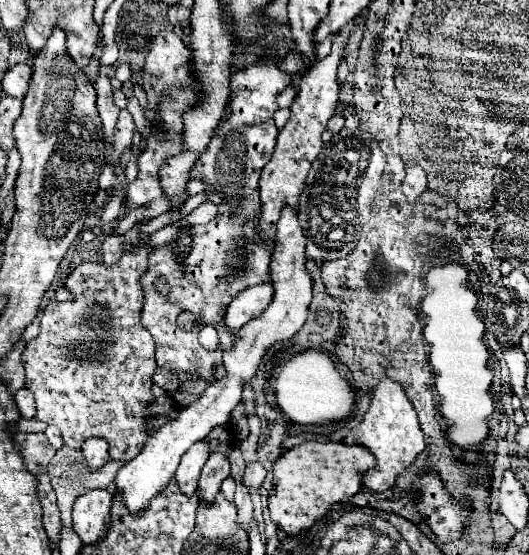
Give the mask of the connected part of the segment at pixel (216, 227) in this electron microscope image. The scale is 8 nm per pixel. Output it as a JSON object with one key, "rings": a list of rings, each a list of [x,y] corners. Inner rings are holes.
{"rings":[[[278,37],[276,43],[266,49],[264,55],[260,55],[252,65],[246,65],[244,69],[238,69],[230,75],[230,99],[226,105],[226,111],[220,119],[220,125],[214,129],[212,141],[208,143],[208,149],[200,155],[200,159],[194,163],[194,167],[190,169],[190,179],[202,179],[206,189],[206,201],[214,203],[218,207],[218,215],[206,223],[206,225],[194,225],[190,227],[190,251],[186,253],[186,257],[172,257],[174,255],[174,247],[172,243],[160,245],[160,247],[150,247],[150,237],[138,239],[138,243],[132,243],[132,251],[140,251],[140,249],[148,249],[148,271],[140,277],[142,289],[144,289],[144,307],[142,307],[142,325],[150,331],[154,343],[156,343],[156,373],[152,377],[152,381],[156,385],[160,385],[168,395],[172,395],[174,401],[174,409],[172,415],[176,415],[176,409],[184,409],[190,403],[198,401],[200,395],[204,393],[204,389],[208,385],[212,385],[216,381],[214,371],[218,365],[222,365],[222,355],[224,351],[230,351],[234,347],[234,335],[230,331],[226,331],[224,327],[224,313],[226,307],[230,305],[230,301],[244,289],[248,289],[250,285],[262,285],[270,281],[270,255],[274,251],[274,245],[270,243],[270,239],[262,239],[260,237],[260,193],[258,193],[258,177],[262,167],[270,161],[272,153],[274,153],[274,145],[276,145],[276,135],[278,129],[274,125],[274,113],[278,111],[278,103],[276,97],[278,93],[288,87],[292,83],[292,77],[296,73],[286,73],[284,69],[280,69],[280,63],[294,51],[294,41],[292,39],[284,39]],[[158,275],[164,275],[170,283],[170,293],[168,295],[160,295],[154,291],[154,279]],[[204,325],[212,325],[216,327],[218,335],[220,335],[220,349],[218,351],[206,351],[200,343],[198,343],[198,331]]]}

